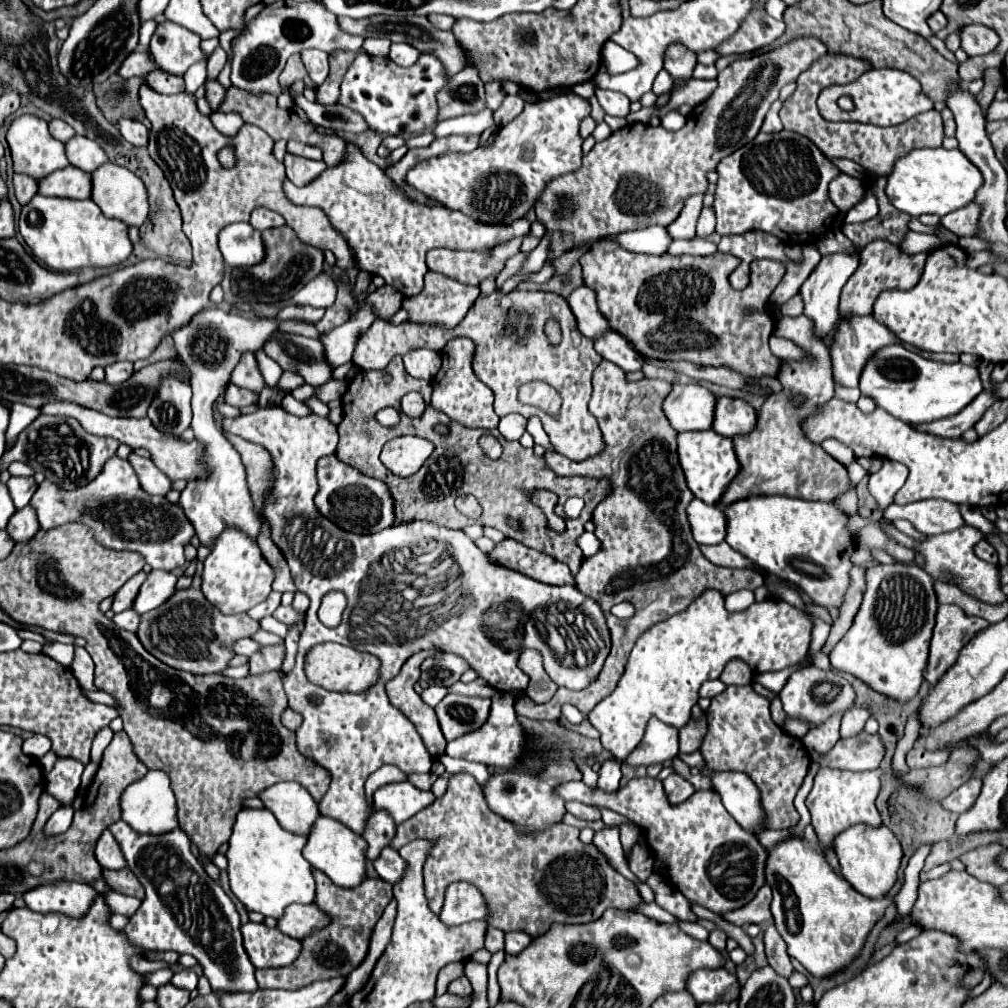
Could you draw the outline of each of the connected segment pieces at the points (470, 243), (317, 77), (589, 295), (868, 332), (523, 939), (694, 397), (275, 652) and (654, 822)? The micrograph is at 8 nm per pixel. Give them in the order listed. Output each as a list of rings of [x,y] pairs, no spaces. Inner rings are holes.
[[[346,139],[346,157],[338,165],[326,167],[324,173],[320,173],[314,181],[310,181],[304,187],[296,187],[294,183],[290,183],[286,179],[284,191],[286,191],[288,199],[294,201],[294,205],[320,207],[328,215],[330,225],[346,239],[348,247],[352,249],[354,265],[360,271],[366,271],[370,275],[380,275],[386,281],[386,285],[396,287],[404,297],[412,297],[412,295],[418,295],[422,291],[422,277],[428,273],[426,253],[430,249],[446,247],[446,249],[451,250],[488,251],[490,247],[494,247],[502,241],[528,235],[530,221],[524,217],[514,221],[512,225],[486,225],[486,223],[480,223],[476,219],[470,219],[468,215],[464,215],[460,211],[450,211],[446,207],[418,205],[418,203],[410,201],[400,189],[394,189],[390,183],[392,181],[386,179],[384,171],[378,165],[374,165],[372,161],[368,161],[362,155],[360,147],[352,139]]]
[[[308,49],[306,53],[302,53],[302,61],[312,81],[316,85],[321,85],[328,76],[328,55]]]
[[[578,287],[566,297],[566,301],[578,321],[578,329],[582,335],[594,339],[598,333],[606,333],[606,329],[610,329],[596,307],[596,297],[592,289]]]
[[[844,315],[838,321],[836,333],[832,335],[832,341],[828,345],[834,381],[842,387],[856,387],[858,373],[862,371],[862,363],[866,363],[870,359],[870,353],[874,353],[874,349],[880,349],[882,345],[892,345],[892,343],[900,343],[898,337],[890,329],[886,329],[882,323],[878,323],[872,315],[868,315],[868,317]]]
[[[506,933],[504,937],[504,951],[506,955],[518,955],[522,949],[530,945],[532,937],[526,933]]]
[[[674,383],[662,403],[662,411],[676,431],[712,429],[716,397],[698,383]]]
[[[274,645],[274,647],[264,647],[256,655],[250,657],[250,675],[262,675],[268,671],[278,671],[284,661],[284,647]]]
[[[634,777],[626,787],[612,793],[606,793],[600,787],[588,787],[582,781],[570,781],[558,787],[558,795],[564,801],[624,811],[624,817],[644,829],[650,851],[664,861],[666,873],[680,893],[712,913],[726,913],[746,905],[764,885],[764,861],[768,851],[760,847],[752,833],[744,831],[730,817],[714,791],[696,791],[682,805],[670,805],[658,779]]]

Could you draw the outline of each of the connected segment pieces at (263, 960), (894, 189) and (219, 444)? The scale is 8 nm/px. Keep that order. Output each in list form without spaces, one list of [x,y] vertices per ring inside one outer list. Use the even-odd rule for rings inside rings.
[[[244,923],[242,937],[244,949],[256,969],[290,965],[302,949],[298,939],[286,937],[278,929],[270,929],[264,923]]]
[[[924,147],[912,149],[908,155],[896,159],[894,169],[888,175],[886,195],[896,209],[912,217],[920,217],[924,213],[936,213],[942,217],[968,205],[980,185],[982,175],[978,173],[978,169],[974,169],[974,165],[970,165],[970,161],[960,149]]]
[[[202,309],[202,313],[194,315],[190,325],[184,325],[172,333],[176,353],[190,371],[194,413],[192,429],[196,433],[196,439],[206,445],[206,463],[212,469],[212,475],[208,479],[188,481],[188,487],[182,491],[180,497],[180,505],[190,523],[194,525],[200,543],[208,547],[214,545],[214,541],[226,527],[236,527],[244,531],[252,541],[258,539],[262,527],[262,521],[256,513],[256,505],[250,497],[250,489],[246,485],[246,473],[240,455],[216,425],[212,405],[214,399],[218,399],[218,395],[222,393],[222,389],[230,383],[230,373],[238,365],[240,357],[248,351],[254,353],[274,327],[274,319],[246,319],[232,311],[226,313],[222,309]]]

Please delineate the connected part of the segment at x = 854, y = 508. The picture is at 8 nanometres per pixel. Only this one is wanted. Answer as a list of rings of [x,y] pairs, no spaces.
[[[852,487],[850,491],[844,491],[842,495],[838,495],[834,499],[834,503],[838,503],[836,507],[842,509],[842,513],[846,515],[856,515],[858,513],[858,499],[856,499],[856,489]]]

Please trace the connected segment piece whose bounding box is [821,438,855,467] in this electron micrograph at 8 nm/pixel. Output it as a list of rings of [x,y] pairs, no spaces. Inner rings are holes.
[[[829,438],[824,440],[821,443],[822,448],[825,451],[828,451],[828,454],[840,462],[842,465],[847,467],[852,461],[855,459],[855,455],[851,452],[851,449],[844,444],[840,444],[840,442],[836,439]],[[828,445],[828,447],[826,447]],[[834,447],[834,449],[832,449]]]

